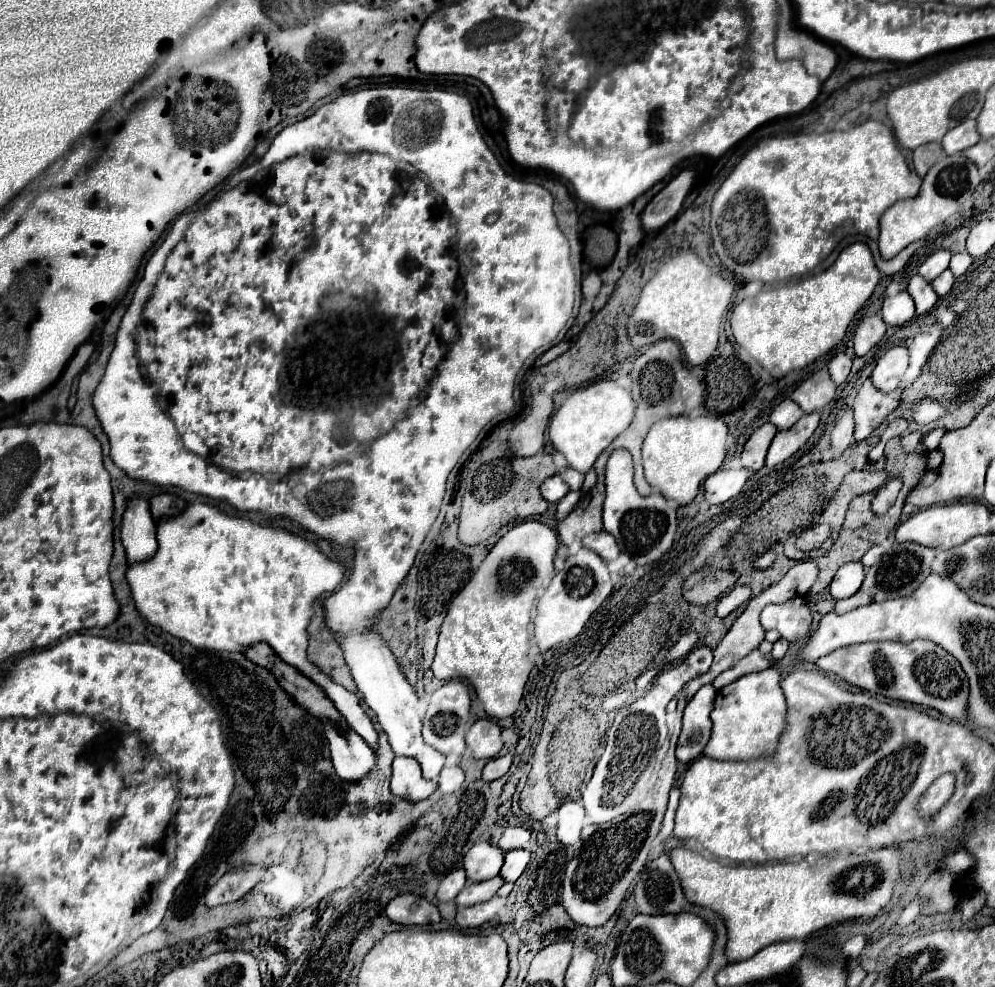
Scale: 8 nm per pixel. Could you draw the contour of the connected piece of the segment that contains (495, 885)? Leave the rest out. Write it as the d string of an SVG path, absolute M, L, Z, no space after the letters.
M497 875L489 881L481 881L481 883L469 883L461 893L459 897L455 899L459 907L469 907L469 905L477 905L477 903L485 903L489 901L497 891L499 887L503 885L505 881Z

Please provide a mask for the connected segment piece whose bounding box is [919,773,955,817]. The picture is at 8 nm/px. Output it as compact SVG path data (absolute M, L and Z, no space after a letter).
M947 773L947 775L939 777L939 781L935 781L935 785L931 785L931 789L927 789L927 793L923 795L923 799L919 803L919 811L923 813L923 817L935 815L947 803L947 799L953 795L953 789L955 789L953 775Z

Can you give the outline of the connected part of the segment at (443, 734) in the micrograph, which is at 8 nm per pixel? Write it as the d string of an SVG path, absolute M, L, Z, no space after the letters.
M457 679L447 681L431 695L431 703L423 719L423 739L445 755L461 757L465 751L465 725L469 721L469 707L471 707L469 687Z

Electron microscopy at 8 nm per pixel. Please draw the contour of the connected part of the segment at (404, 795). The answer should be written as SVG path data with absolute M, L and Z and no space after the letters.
M395 757L391 793L405 801L417 803L417 801L431 797L431 793L437 791L437 781L433 785L433 781L423 779L421 767L413 765L413 763L415 761L409 757Z

